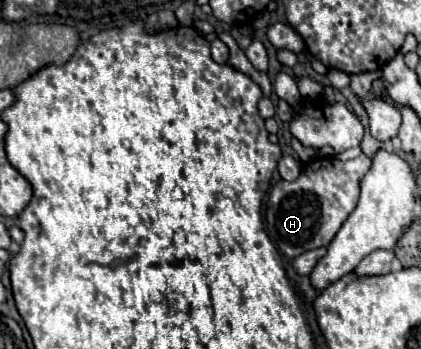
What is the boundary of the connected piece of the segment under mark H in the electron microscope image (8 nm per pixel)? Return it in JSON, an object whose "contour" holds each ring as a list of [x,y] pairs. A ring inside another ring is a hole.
{"contour":[[[361,153],[359,157],[355,157],[351,161],[339,161],[337,157],[319,157],[311,163],[307,163],[295,181],[291,181],[291,183],[279,181],[271,189],[267,211],[265,211],[267,233],[269,233],[271,241],[275,243],[275,247],[285,257],[291,257],[291,259],[305,251],[311,251],[317,247],[327,247],[333,241],[333,237],[337,235],[337,231],[341,229],[341,225],[345,223],[345,219],[349,217],[349,213],[355,209],[357,199],[359,199],[359,181],[369,171],[369,167],[371,167],[371,159],[365,153]]]}

